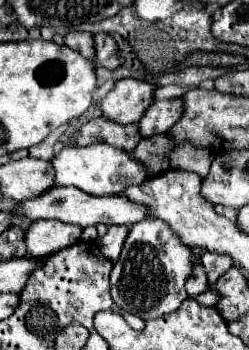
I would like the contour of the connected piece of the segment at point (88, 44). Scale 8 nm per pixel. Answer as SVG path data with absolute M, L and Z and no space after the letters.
M69 33L65 37L65 45L71 47L73 51L81 53L89 61L95 59L95 41L93 41L91 33Z

